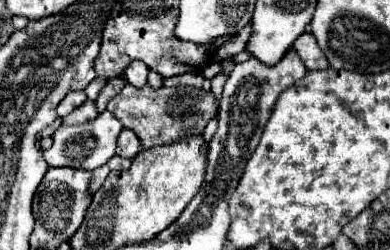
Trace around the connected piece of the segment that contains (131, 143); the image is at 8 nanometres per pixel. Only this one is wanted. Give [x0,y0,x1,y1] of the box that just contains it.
[116,130,142,158]

